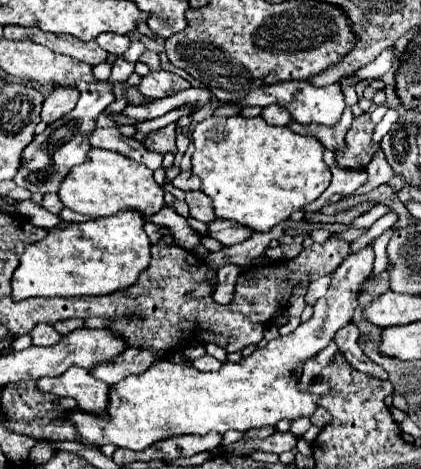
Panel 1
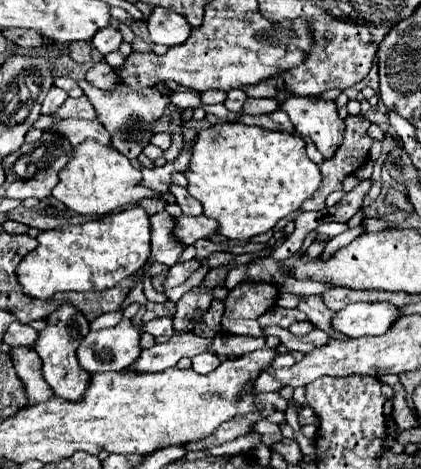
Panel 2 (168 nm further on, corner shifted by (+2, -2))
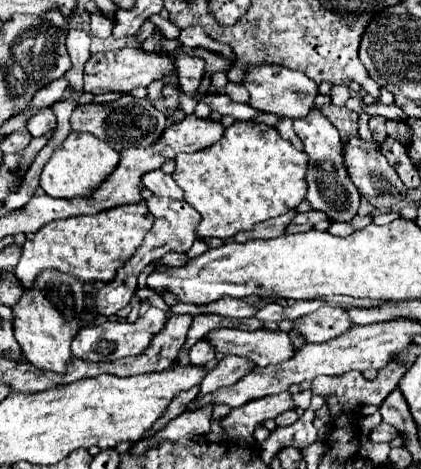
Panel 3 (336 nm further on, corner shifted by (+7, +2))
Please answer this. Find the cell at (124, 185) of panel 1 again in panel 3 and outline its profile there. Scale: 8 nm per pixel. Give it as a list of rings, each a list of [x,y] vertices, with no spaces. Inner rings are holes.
[[[71,132],[67,140],[53,152],[51,160],[45,164],[41,172],[41,188],[51,198],[65,198],[65,200],[73,200],[77,196],[89,198],[89,194],[93,194],[93,190],[97,190],[97,186],[101,186],[101,182],[105,182],[105,178],[113,174],[117,162],[119,152],[115,152],[109,144],[85,132]]]

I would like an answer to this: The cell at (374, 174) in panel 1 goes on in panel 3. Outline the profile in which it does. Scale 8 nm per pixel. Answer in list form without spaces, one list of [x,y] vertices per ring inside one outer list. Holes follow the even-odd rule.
[[[309,210],[309,212],[305,212],[305,214],[299,214],[293,222],[295,222],[295,224],[301,224],[301,222],[317,224],[317,222],[321,222],[321,220],[329,220],[329,216],[327,216],[325,212],[321,212],[321,210]]]

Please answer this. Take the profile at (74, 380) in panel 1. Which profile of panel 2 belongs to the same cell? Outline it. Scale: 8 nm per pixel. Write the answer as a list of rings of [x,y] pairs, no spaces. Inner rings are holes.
[[[70,302],[60,304],[48,318],[46,318],[48,326],[38,332],[38,338],[34,342],[34,350],[38,352],[38,356],[42,358],[42,372],[44,372],[44,380],[48,382],[50,390],[54,392],[54,396],[66,398],[66,400],[74,400],[74,398],[82,398],[84,390],[86,390],[86,382],[90,382],[90,374],[78,364],[76,358],[76,348],[80,346],[82,338],[90,332],[90,322],[86,320],[86,316],[72,306]]]

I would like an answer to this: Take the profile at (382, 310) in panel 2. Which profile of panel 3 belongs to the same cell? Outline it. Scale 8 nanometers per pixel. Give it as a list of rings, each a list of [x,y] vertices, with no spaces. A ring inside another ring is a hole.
[[[323,304],[319,310],[295,320],[293,330],[303,334],[307,342],[325,342],[349,332],[351,326],[347,310]]]

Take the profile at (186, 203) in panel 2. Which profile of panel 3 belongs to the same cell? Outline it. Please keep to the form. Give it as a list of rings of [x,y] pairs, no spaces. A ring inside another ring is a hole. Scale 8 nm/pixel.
[[[153,170],[143,176],[145,188],[149,188],[155,196],[167,196],[173,200],[183,200],[183,190],[175,184],[175,180],[161,170]]]

